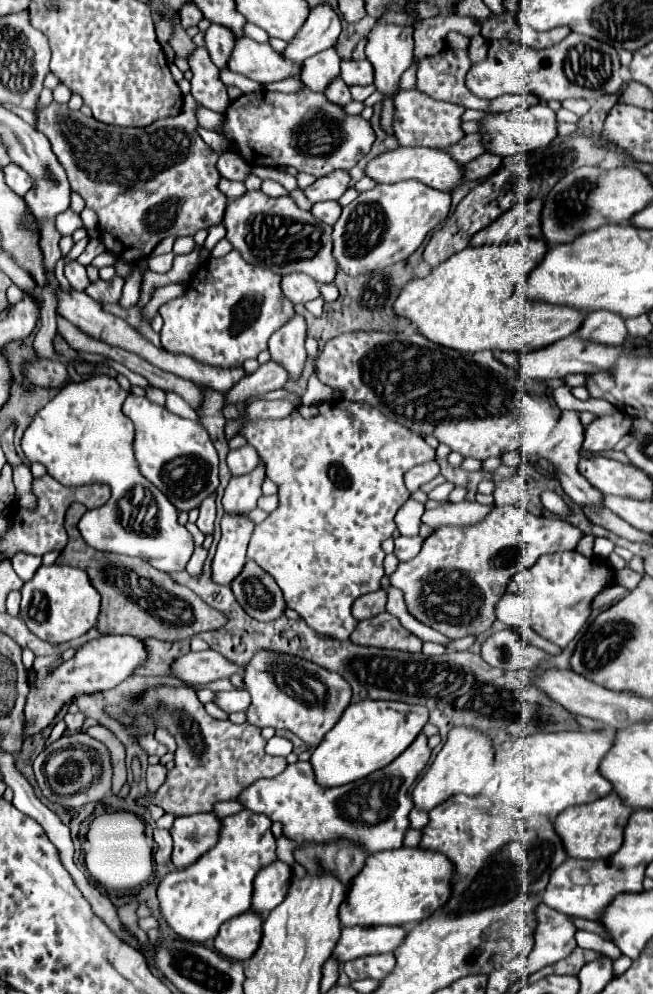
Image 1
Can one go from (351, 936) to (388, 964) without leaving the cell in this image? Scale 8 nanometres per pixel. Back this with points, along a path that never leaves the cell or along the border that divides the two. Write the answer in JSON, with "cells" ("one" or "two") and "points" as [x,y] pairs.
{"cells":"two","points":[[343,967],[348,961],[359,959],[360,957],[367,957],[368,955],[377,955],[393,952]]}

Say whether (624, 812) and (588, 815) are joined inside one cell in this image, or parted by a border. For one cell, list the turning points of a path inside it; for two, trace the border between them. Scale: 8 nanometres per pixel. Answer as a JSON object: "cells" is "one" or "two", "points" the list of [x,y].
{"cells":"one","points":[[601,820]]}

